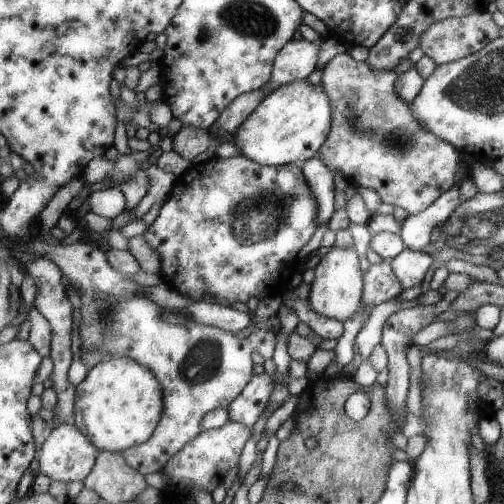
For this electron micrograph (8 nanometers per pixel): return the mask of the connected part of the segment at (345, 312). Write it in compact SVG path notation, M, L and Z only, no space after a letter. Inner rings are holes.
M332 248L315 266L314 279L311 283L309 303L310 306L322 316L345 322L360 308L362 296L362 272L360 272L360 258L351 249Z

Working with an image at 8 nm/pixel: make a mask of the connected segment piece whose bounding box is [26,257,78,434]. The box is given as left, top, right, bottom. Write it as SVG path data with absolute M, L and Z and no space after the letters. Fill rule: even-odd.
M40 257L27 263L26 271L32 276L38 286L39 291L35 305L40 309L40 312L52 322L55 328L52 351L55 366L52 374L52 382L54 382L53 386L59 392L60 399L58 406L55 408L55 419L49 423L46 422L47 433L52 434L59 426L74 422L77 407L78 386L74 386L74 384L70 382L70 368L72 368L74 356L76 356L76 354L74 354L74 348L72 348L74 324L76 324L76 322L74 322L74 304L72 304L72 300L68 298L68 292L66 292L66 286L64 286L64 272L57 262L54 262L51 258Z

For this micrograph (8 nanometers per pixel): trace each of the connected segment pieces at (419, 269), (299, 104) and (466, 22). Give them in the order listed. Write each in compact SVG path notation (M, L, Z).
M406 247L390 260L394 274L400 280L403 290L421 284L432 264L432 256Z
M308 78L300 79L276 88L262 102L259 102L257 107L242 121L238 130L235 130L232 142L241 151L240 154L261 165L301 164L317 156L320 147L329 137L331 122L331 101L323 86L312 85Z
M484 9L461 17L448 17L434 23L423 34L419 44L424 54L437 65L451 63L482 50L486 44L498 37L499 26L494 22L493 14Z

